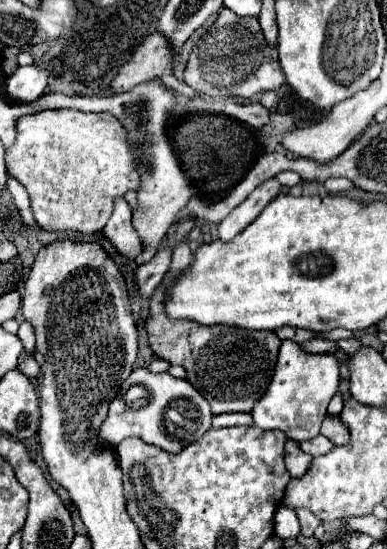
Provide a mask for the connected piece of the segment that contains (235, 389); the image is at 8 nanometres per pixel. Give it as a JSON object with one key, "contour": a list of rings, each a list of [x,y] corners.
{"contour":[[[186,242],[178,244],[172,254],[170,270],[150,298],[146,318],[150,348],[158,358],[170,364],[178,364],[186,370],[186,380],[210,402],[214,414],[250,412],[272,380],[280,338],[276,334],[262,334],[262,330],[238,330],[236,326],[198,326],[198,322],[170,322],[162,310],[162,298],[166,298],[170,282],[174,282],[174,278],[178,278],[178,274],[190,266],[190,258],[194,258],[190,246]]]}

